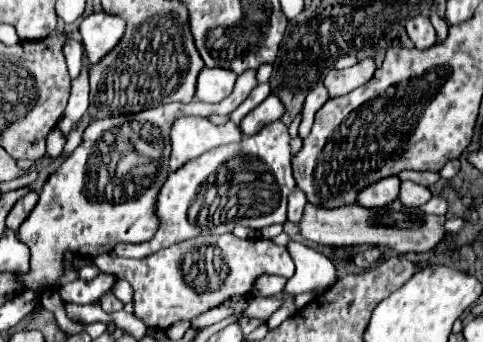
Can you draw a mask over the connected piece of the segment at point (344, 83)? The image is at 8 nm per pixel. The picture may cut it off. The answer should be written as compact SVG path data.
M372 58L360 60L356 66L346 68L346 70L330 70L324 78L324 86L330 94L330 98L344 96L360 86L364 86L372 76L374 76L376 64Z

